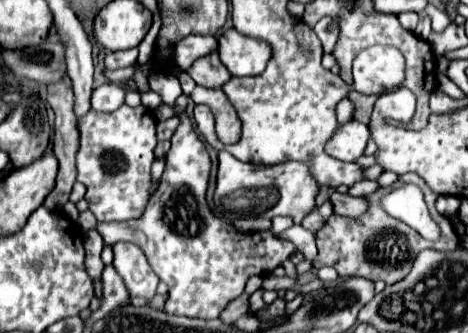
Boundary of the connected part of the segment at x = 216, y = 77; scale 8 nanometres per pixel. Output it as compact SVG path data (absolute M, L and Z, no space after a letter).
M214 51L212 55L206 55L204 59L198 59L190 69L188 69L190 77L196 81L196 85L202 87L210 87L210 89L218 89L224 83L230 81L230 71L224 69L224 65L218 59L218 53Z

